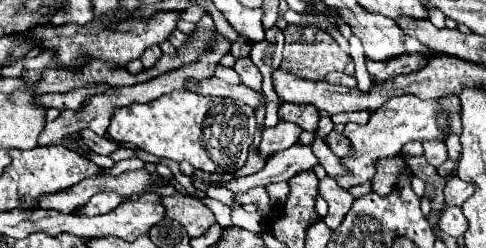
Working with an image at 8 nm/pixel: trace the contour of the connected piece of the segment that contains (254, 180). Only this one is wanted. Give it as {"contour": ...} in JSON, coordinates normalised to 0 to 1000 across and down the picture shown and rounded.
{"contour":[[[611,573],[607,589],[599,589],[574,621],[562,621],[549,645],[549,661],[541,669],[541,685],[533,685],[516,710],[496,710],[496,718],[479,718],[467,734],[451,734],[451,750],[463,750],[479,782],[500,782],[521,750],[549,750],[558,734],[586,734],[599,710],[607,710],[611,694],[640,685],[652,661],[656,661],[656,645],[640,613],[640,589]]]}

